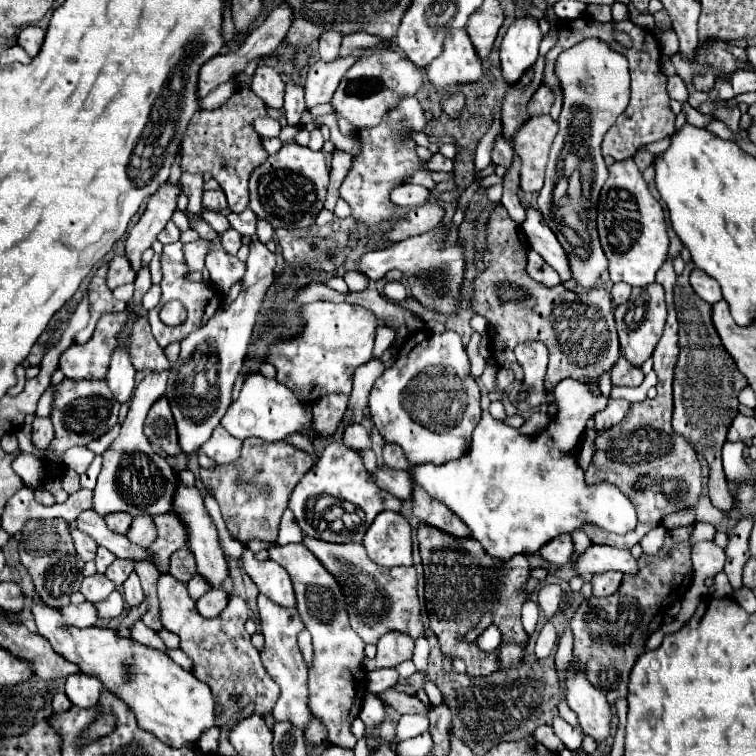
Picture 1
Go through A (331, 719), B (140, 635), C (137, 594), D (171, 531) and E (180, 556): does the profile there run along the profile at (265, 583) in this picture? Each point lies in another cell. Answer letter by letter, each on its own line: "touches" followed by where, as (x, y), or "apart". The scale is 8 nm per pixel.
A: touches (289, 576)
B: apart
C: apart
D: apart
E: apart

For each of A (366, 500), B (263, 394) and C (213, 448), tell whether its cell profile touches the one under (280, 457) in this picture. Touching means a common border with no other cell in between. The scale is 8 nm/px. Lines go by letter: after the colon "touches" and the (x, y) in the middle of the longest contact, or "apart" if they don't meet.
A: touches (298, 482)
B: touches (263, 439)
C: touches (236, 458)

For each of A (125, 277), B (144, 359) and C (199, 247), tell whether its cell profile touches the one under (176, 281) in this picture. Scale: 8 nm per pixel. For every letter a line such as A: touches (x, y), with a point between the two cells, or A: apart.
A: apart
B: touches (153, 334)
C: touches (184, 259)

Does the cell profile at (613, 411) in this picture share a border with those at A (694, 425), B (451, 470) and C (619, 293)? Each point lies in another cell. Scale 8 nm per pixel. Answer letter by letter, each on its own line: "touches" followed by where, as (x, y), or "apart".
A: apart
B: touches (602, 408)
C: apart

